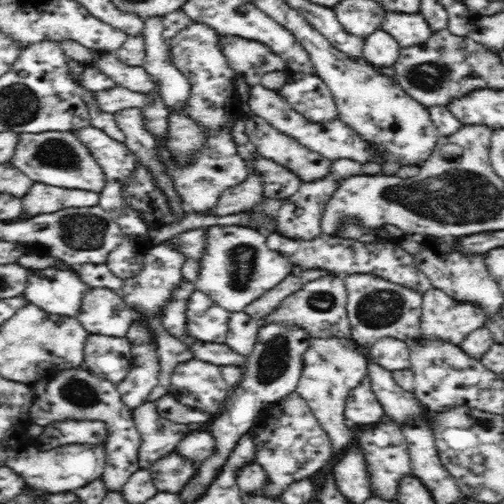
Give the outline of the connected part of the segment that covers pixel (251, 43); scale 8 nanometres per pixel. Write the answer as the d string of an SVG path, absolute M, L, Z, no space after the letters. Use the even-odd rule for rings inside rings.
M241 36L220 37L220 48L230 68L245 78L250 87L260 84L262 76L268 72L288 71L286 63L265 44Z

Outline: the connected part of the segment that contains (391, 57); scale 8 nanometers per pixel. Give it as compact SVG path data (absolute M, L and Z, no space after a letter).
M380 28L365 38L363 59L375 68L392 67L399 57L400 49L397 40Z

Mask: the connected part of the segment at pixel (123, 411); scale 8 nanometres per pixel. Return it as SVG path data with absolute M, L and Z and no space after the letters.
M60 368L59 371L58 374L49 379L45 391L30 406L28 410L30 420L32 423L43 427L52 424L52 422L64 422L64 420L101 420L105 422L107 424L107 442L105 446L107 457L101 479L108 491L121 492L128 477L139 469L138 453L141 438L133 421L132 410L124 404L115 382L97 377L95 374L87 372L87 370L80 370L80 368L64 368L64 370Z

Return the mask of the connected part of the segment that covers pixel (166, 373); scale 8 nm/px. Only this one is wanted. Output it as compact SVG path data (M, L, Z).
M158 315L152 317L149 323L155 326L154 331L158 336L156 340L156 357L160 361L161 369L158 384L152 389L147 398L147 401L155 401L161 396L169 394L170 376L174 372L174 367L196 358L181 340L174 338L164 330L161 321L158 320Z

